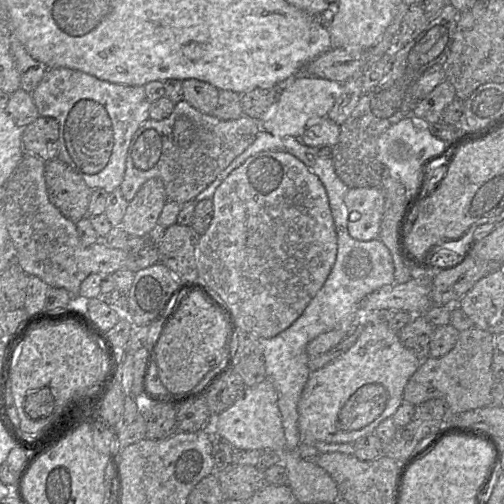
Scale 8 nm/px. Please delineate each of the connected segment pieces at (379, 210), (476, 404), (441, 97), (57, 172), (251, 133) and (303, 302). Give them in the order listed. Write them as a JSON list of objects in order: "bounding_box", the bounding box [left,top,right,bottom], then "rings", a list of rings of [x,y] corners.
[{"bounding_box":[344,188,384,241],"rings":[[[350,188],[344,202],[348,209],[348,232],[359,241],[379,239],[384,212],[384,194],[380,188]]]},{"bounding_box":[403,327,496,417],"rings":[[[472,327],[460,332],[455,346],[442,357],[432,356],[423,360],[406,383],[403,401],[419,405],[432,398],[444,399],[451,417],[466,411],[492,404],[492,392],[496,380],[492,374],[492,360],[495,353],[495,335]]]},{"bounding_box":[412,80,455,125],"rings":[[[446,80],[436,86],[425,98],[416,103],[412,116],[422,119],[429,125],[439,123],[442,121],[443,111],[455,98],[455,89]]]},{"bounding_box":[45,159,92,222],"rings":[[[61,159],[45,164],[45,180],[50,201],[73,222],[88,216],[92,190],[84,179]]]},{"bounding_box":[120,99,261,205],"rings":[[[184,99],[163,120],[149,118],[133,136],[126,159],[120,191],[126,201],[136,196],[142,185],[152,178],[162,180],[168,201],[181,205],[194,200],[229,164],[242,154],[261,131],[261,123],[245,116],[221,120],[205,114]]]},{"bounding_box":[196,151,337,339],"rings":[[[262,151],[248,158],[232,171],[216,189],[213,197],[214,214],[210,226],[200,235],[196,248],[198,279],[207,285],[231,310],[241,331],[260,339],[272,338],[290,327],[327,280],[337,256],[337,234],[325,187],[307,166],[293,155],[282,151]]]}]

